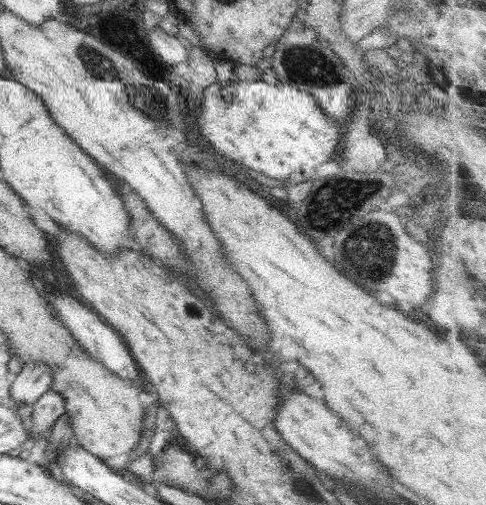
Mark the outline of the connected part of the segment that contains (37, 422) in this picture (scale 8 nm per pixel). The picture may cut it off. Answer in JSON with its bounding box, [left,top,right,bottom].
[28,390,65,443]

